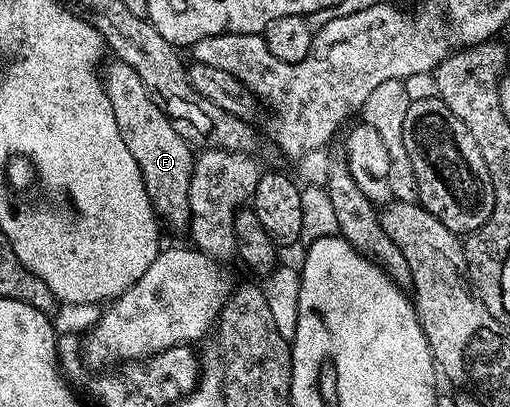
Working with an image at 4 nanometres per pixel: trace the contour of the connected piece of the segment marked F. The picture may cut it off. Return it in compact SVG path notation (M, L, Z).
M113 58L103 68L105 93L115 114L115 126L131 150L141 171L141 181L146 188L147 198L153 204L153 211L173 228L188 229L189 226L189 179L193 173L195 152L175 130L173 121L155 106L143 78L127 66L127 62Z

